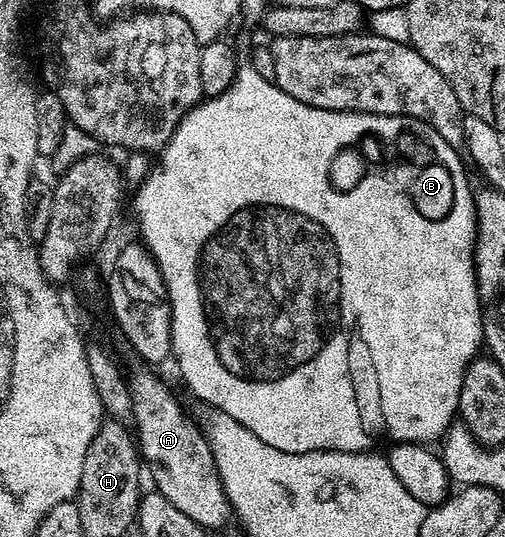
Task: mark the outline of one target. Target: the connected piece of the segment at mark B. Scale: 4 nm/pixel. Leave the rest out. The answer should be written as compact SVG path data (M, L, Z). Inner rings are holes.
M249 66L239 67L237 76L234 77L232 86L224 90L224 94L203 99L197 106L187 112L185 118L176 126L172 138L166 143L165 148L160 153L162 165L151 167L145 180L137 185L138 193L134 196L134 216L139 220L138 228L142 231L140 237L150 257L158 263L158 269L162 275L162 281L166 283L166 298L170 302L170 350L173 363L178 363L178 372L182 375L184 383L190 387L190 392L198 400L203 400L206 404L211 404L211 409L228 414L240 422L240 426L248 426L260 442L268 442L268 446L276 446L276 450L284 450L288 454L304 454L305 452L317 452L325 450L327 452L365 452L373 449L377 440L382 440L387 436L387 441L396 444L425 444L429 445L430 440L441 441L445 437L446 431L451 424L455 423L459 415L458 399L461 388L450 388L450 392L442 392L442 384L446 384L446 368L450 368L450 380L454 380L454 364L458 364L458 381L464 381L465 370L475 357L479 355L480 348L470 348L470 336L466 340L454 340L454 336L446 336L442 332L442 300L430 300L430 308L418 316L422 320L422 328L414 324L414 332L410 332L410 340L406 340L406 332L386 332L386 272L390 276L414 276L410 284L422 284L422 276L430 272L430 284L434 284L434 272L474 272L474 249L476 247L476 229L478 218L474 214L475 193L470 192L470 184L466 181L466 168L462 165L459 149L452 147L430 124L425 124L423 120L417 120L411 116L381 116L380 114L368 114L367 112L337 112L336 110L320 110L308 106L304 102L296 102L292 94L284 94L273 80L260 78L256 70ZM366 132L378 132L378 136L386 136L386 184L382 180L354 180L354 172L358 168L350 168L350 164L358 164L358 156L350 152L350 144L358 140L358 136L366 136Z

